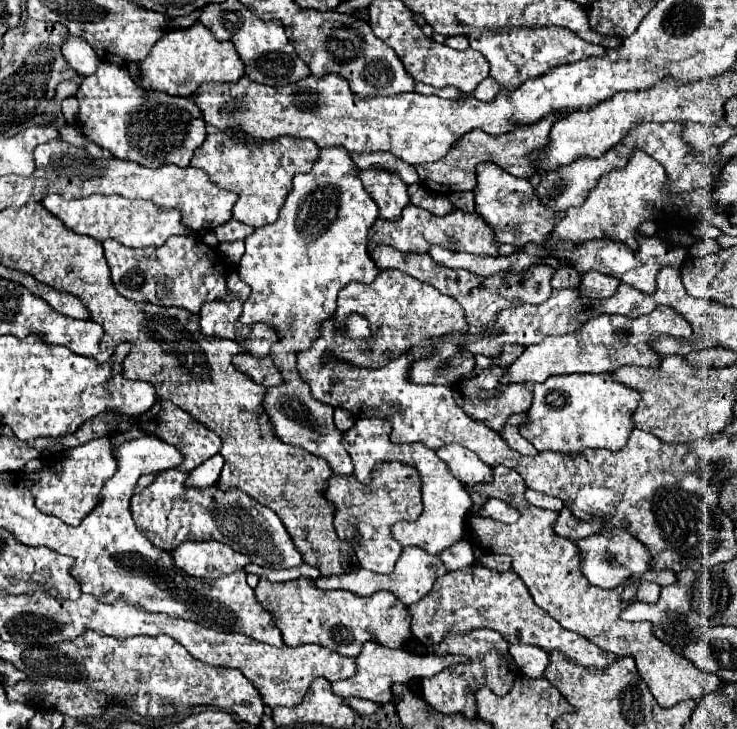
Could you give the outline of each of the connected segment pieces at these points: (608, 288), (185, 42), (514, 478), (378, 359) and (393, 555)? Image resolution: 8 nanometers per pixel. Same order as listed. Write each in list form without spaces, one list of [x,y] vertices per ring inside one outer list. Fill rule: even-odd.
[[[591,270],[587,274],[581,274],[579,292],[589,298],[607,298],[617,290],[617,286],[619,286],[617,278],[611,278],[607,274],[599,274],[599,272]]]
[[[193,24],[191,28],[179,28],[165,34],[143,62],[129,66],[129,74],[143,90],[157,90],[175,96],[193,96],[205,82],[239,82],[245,76],[235,46],[231,42],[215,40],[203,24]]]
[[[493,466],[491,484],[475,484],[475,488],[471,490],[473,506],[467,514],[467,540],[471,542],[471,546],[477,546],[487,554],[509,554],[513,558],[515,574],[529,588],[535,604],[549,612],[563,628],[581,634],[603,652],[611,652],[615,656],[633,656],[639,674],[663,708],[671,708],[677,702],[689,698],[697,700],[717,690],[721,686],[721,680],[715,674],[701,672],[691,660],[679,656],[671,650],[671,646],[655,638],[649,622],[621,620],[621,610],[629,606],[629,602],[621,600],[621,594],[629,582],[611,590],[589,584],[589,580],[581,572],[581,550],[573,540],[561,538],[553,530],[559,512],[529,506],[523,500],[525,490],[527,486],[523,478],[515,470],[505,466]],[[489,498],[503,498],[505,502],[515,506],[521,514],[519,520],[513,524],[503,524],[479,516],[479,508],[483,508]]]
[[[381,270],[371,284],[347,284],[337,298],[335,324],[343,324],[351,312],[357,312],[369,320],[373,342],[335,346],[333,354],[345,362],[353,362],[355,366],[385,366],[393,358],[405,354],[411,346],[419,346],[419,342],[425,338],[447,336],[455,332],[465,334],[469,330],[463,308],[459,302],[455,302],[455,298],[443,296],[431,284],[423,284],[399,270]]]
[[[385,462],[381,466],[375,466],[373,478],[369,484],[361,484],[355,476],[331,476],[325,486],[325,498],[335,506],[335,530],[341,540],[351,542],[355,548],[355,554],[359,558],[361,568],[389,574],[395,568],[395,562],[399,560],[399,554],[403,554],[403,546],[393,538],[391,528],[399,520],[417,520],[421,516],[421,478],[419,472],[409,464],[399,462]]]

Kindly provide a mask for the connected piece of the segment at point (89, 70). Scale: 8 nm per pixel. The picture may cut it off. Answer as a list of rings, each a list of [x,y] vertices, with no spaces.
[[[67,36],[63,46],[61,46],[61,52],[63,52],[65,60],[73,66],[73,70],[79,76],[95,74],[95,70],[99,66],[99,58],[97,58],[97,54],[91,50],[91,46],[87,42]]]

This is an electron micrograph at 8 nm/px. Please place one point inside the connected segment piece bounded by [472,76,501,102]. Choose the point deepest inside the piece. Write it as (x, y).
(486, 90)

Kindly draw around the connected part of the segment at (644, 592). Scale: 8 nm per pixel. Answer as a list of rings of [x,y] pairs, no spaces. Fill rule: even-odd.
[[[639,582],[639,590],[635,592],[635,602],[655,604],[659,600],[659,586],[655,582]]]

